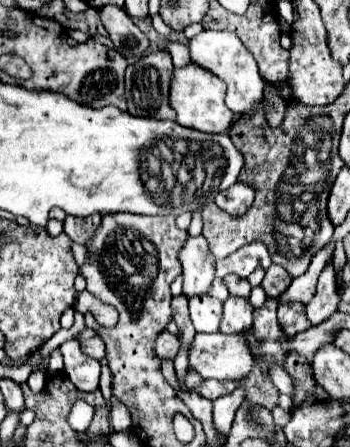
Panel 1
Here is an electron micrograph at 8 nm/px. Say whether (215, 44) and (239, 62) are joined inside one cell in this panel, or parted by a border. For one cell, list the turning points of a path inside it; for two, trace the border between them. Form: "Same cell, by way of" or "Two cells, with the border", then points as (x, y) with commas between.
Same cell, by way of (228, 56)

